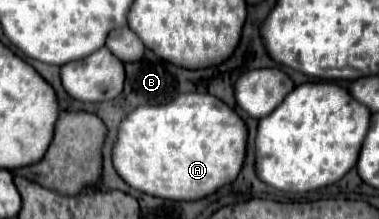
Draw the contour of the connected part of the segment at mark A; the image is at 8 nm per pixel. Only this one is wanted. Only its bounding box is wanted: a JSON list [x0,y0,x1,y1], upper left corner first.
[112,92,246,200]

